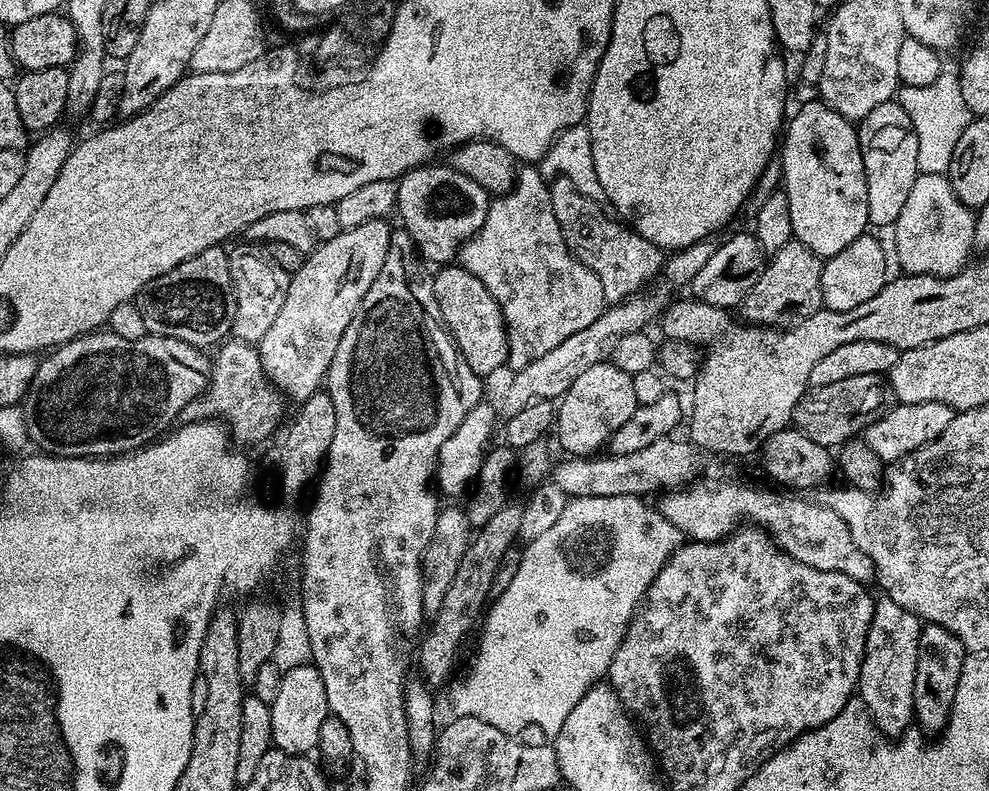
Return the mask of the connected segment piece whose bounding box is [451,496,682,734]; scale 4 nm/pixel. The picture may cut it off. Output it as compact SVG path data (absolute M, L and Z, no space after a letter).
M603 496L602 498L572 498L569 499L566 510L562 510L564 524L558 523L558 534L554 534L554 550L534 550L538 552L538 580L536 580L536 594L528 594L528 606L512 596L512 587L506 586L502 596L490 604L486 615L482 620L480 632L480 645L476 648L476 657L468 668L468 677L461 684L453 683L452 688L452 712L457 716L477 716L482 722L490 722L498 726L498 730L509 734L520 734L524 724L536 728L540 732L555 733L557 727L564 721L564 716L570 714L572 705L580 699L586 690L595 684L601 683L607 677L608 667L622 642L624 635L628 633L628 626L632 617L641 607L642 601L648 594L648 588L652 580L662 570L662 566L674 554L674 550L682 543L682 535L660 512L659 507L652 508L639 496Z

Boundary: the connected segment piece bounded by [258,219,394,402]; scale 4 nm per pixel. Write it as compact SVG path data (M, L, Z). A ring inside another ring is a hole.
M387 219L371 220L362 222L362 226L343 229L334 238L317 243L316 247L301 259L300 269L291 273L286 302L282 302L278 318L274 318L270 330L266 330L258 345L265 376L289 401L299 402L321 391L334 362L334 354L338 354L338 342L342 342L342 334L346 334L346 326L350 326L350 318L358 314L358 306L362 306L366 290L374 286L378 270L382 270L382 262L386 262L390 238L394 231L393 225L388 223Z

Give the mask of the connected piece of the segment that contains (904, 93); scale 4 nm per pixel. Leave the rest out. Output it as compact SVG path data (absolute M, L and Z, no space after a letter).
M942 74L930 86L917 88L901 87L898 92L898 103L910 114L914 122L914 134L918 134L918 166L926 174L947 173L954 158L954 146L966 130L970 113L962 98L962 86L955 75Z

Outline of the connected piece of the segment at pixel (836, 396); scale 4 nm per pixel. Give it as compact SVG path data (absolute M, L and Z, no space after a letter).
M858 374L855 378L845 378L843 382L833 382L830 386L805 392L792 412L794 427L806 434L806 438L832 450L845 440L859 437L865 428L884 415L893 400L891 387L886 383L884 376Z

